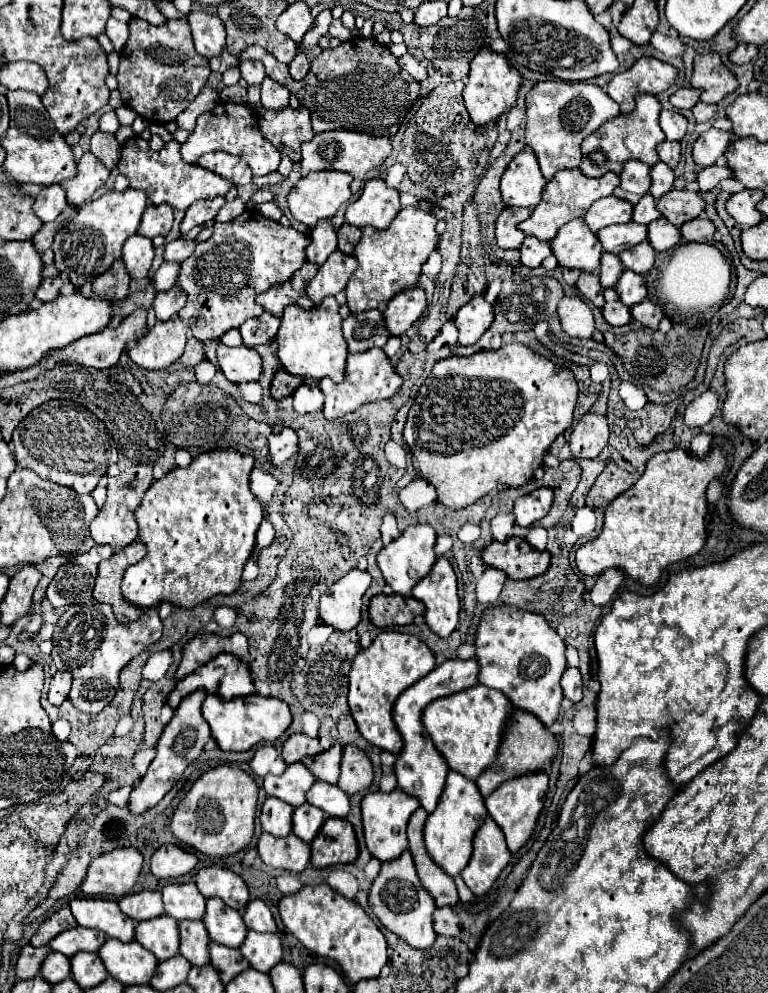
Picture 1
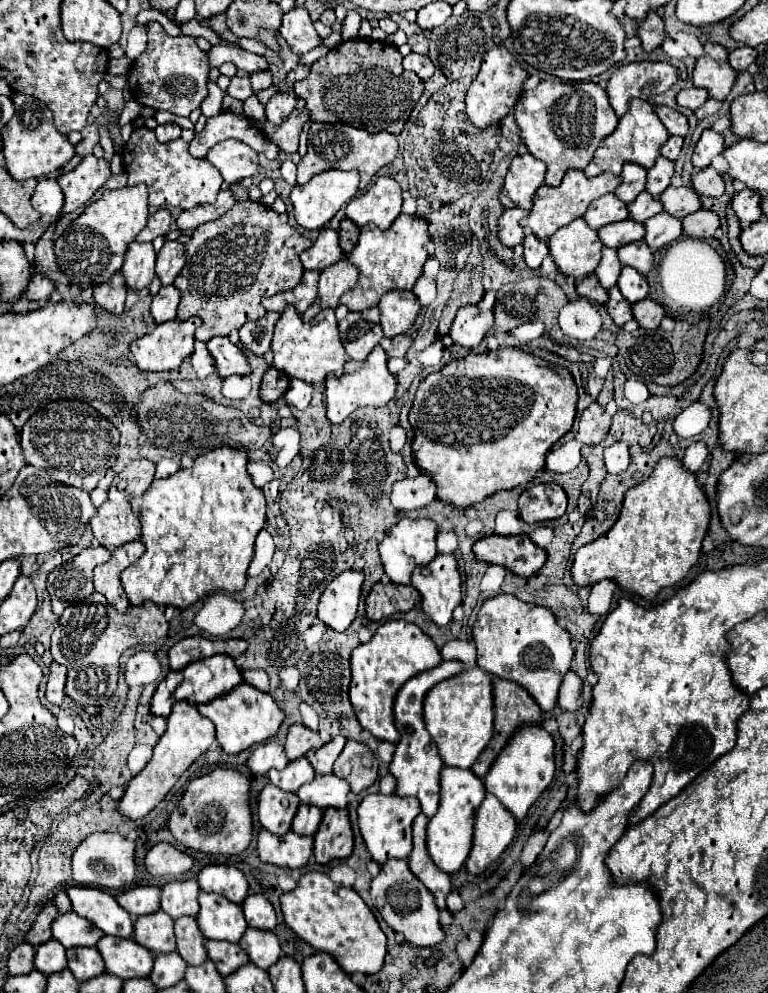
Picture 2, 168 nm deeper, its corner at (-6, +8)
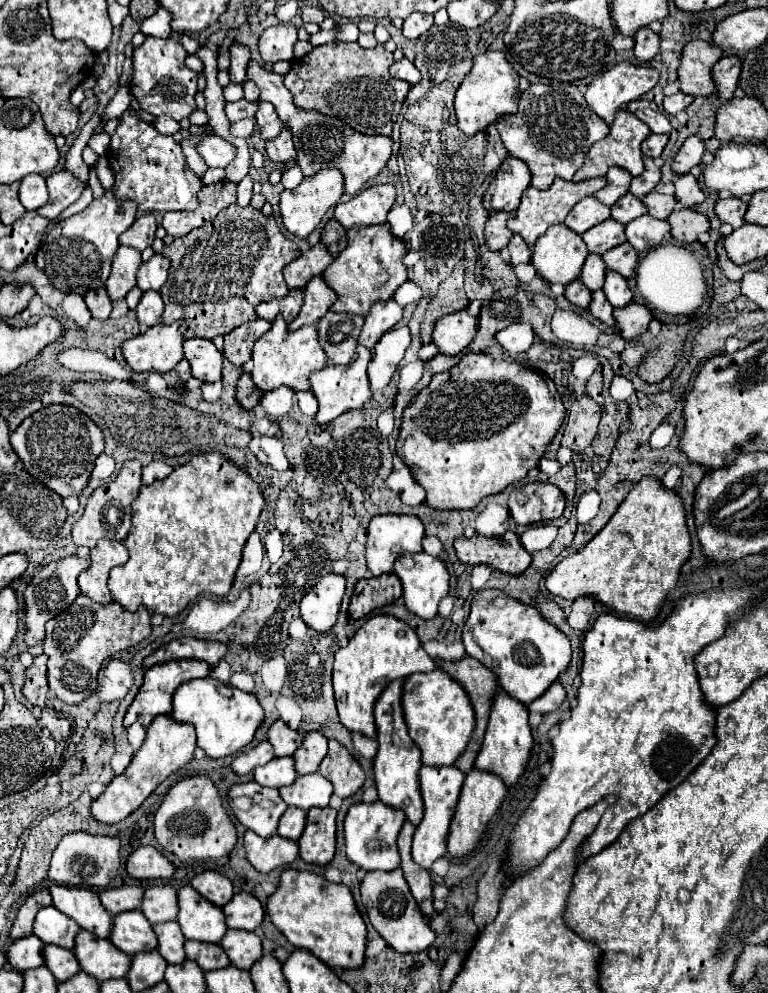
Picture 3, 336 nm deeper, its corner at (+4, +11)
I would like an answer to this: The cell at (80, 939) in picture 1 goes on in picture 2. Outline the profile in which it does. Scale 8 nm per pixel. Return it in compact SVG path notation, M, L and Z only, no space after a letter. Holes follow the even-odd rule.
M77 913L59 915L53 923L53 939L57 939L65 949L71 947L93 947L103 937L103 931L91 925Z

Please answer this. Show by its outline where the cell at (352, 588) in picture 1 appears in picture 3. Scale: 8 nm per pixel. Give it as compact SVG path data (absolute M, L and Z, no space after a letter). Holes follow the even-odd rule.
M327 574L323 576L301 600L301 620L317 630L327 632L335 626L341 598L345 594L345 576Z

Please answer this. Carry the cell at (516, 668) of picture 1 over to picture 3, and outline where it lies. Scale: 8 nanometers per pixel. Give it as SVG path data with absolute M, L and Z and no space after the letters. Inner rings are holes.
M481 590L473 596L471 614L463 626L465 652L489 668L499 686L525 706L537 700L571 662L569 638L547 624L537 608L517 602L501 590Z

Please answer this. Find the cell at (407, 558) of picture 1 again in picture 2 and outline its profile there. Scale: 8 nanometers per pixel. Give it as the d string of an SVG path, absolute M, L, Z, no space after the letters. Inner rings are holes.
M401 519L397 525L393 525L387 531L387 537L379 543L383 569L389 575L389 579L399 585L409 585L413 569L435 559L437 555L435 537L437 537L437 525L429 519Z

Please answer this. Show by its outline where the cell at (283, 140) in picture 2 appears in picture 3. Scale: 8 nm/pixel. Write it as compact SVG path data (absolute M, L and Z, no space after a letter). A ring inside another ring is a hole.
M287 128L281 130L279 138L265 142L265 150L267 150L267 158L275 164L285 164L289 160L295 160L295 146L291 142L291 132Z

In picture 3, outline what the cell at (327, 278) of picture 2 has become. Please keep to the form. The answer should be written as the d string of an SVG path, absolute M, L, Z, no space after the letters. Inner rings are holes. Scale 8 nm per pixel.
M315 276L315 280L311 280L307 284L307 288L303 290L305 294L305 302L303 308L299 312L299 316L289 324L289 332L305 326L305 324L315 324L319 318L325 316L325 312L329 310L329 306L337 300L335 292L323 282L321 276Z

